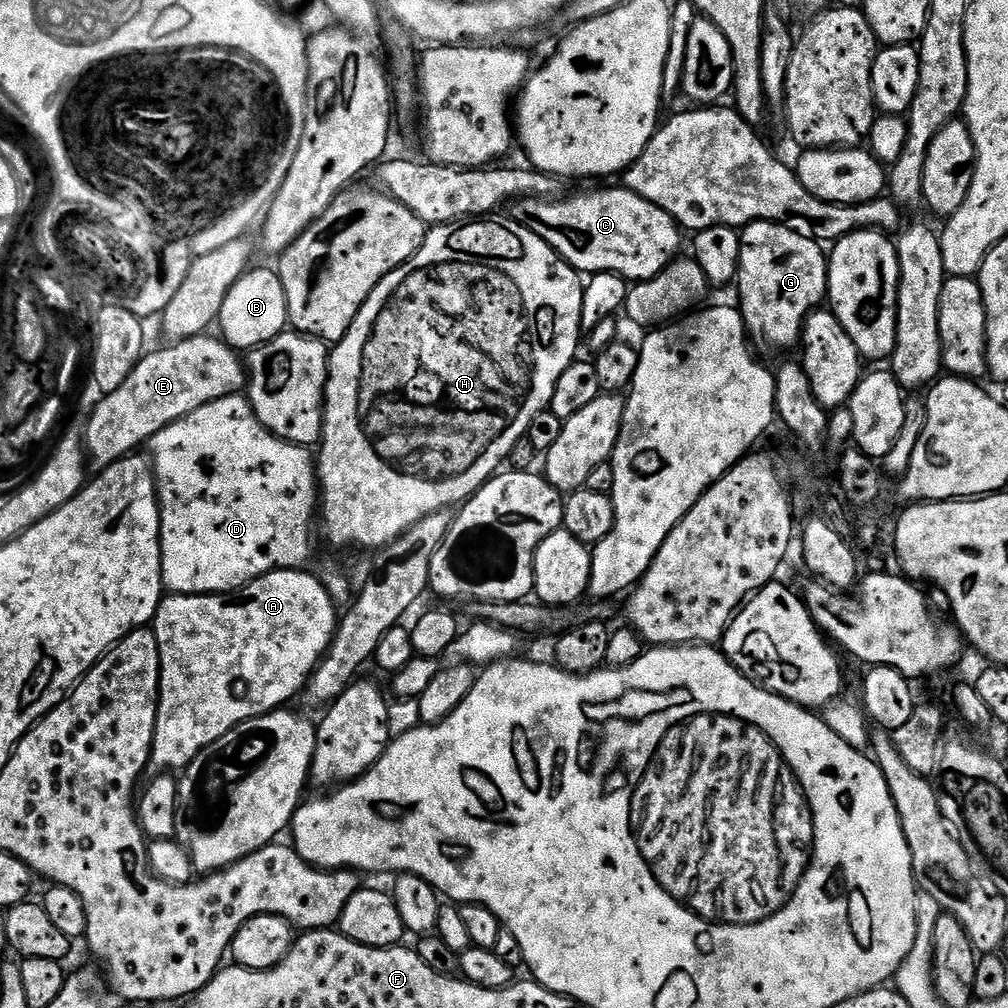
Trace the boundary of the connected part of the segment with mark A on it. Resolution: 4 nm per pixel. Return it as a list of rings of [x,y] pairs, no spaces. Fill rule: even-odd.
[[[279,568],[276,572],[266,574],[254,582],[250,582],[238,592],[221,594],[218,596],[177,596],[165,595],[161,600],[156,616],[151,622],[152,633],[158,638],[158,654],[160,655],[160,701],[156,707],[156,725],[154,726],[154,738],[152,739],[151,767],[157,773],[164,774],[169,770],[183,770],[188,764],[198,758],[200,752],[206,750],[212,743],[218,742],[226,734],[239,727],[248,720],[257,720],[259,716],[269,715],[283,709],[287,700],[292,700],[301,695],[304,685],[308,683],[316,667],[320,665],[332,639],[336,636],[338,623],[338,605],[332,599],[328,589],[325,588],[323,579],[319,575],[311,576],[308,570],[295,568]]]

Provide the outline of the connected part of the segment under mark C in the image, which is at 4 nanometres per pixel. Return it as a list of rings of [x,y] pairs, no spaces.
[[[617,186],[617,188],[608,188],[605,192],[588,192],[585,196],[572,196],[569,200],[565,198],[529,198],[526,200],[518,200],[509,203],[506,208],[507,215],[514,222],[518,222],[522,226],[526,226],[534,234],[538,234],[538,238],[542,238],[542,242],[546,242],[550,247],[565,260],[571,264],[577,272],[581,274],[595,274],[597,272],[617,272],[619,276],[623,276],[629,282],[643,282],[652,280],[660,272],[666,270],[669,263],[677,259],[680,248],[680,235],[682,229],[677,224],[676,219],[670,214],[666,214],[666,210],[662,210],[658,206],[654,206],[650,202],[646,202],[646,198],[642,198],[638,194],[634,194],[628,188]]]

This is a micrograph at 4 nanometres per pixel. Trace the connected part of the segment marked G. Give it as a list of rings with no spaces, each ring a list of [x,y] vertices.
[[[765,220],[740,232],[740,271],[735,283],[740,284],[738,307],[753,341],[761,340],[768,348],[792,348],[801,343],[808,315],[825,303],[828,294],[828,256],[820,248],[817,241]]]

